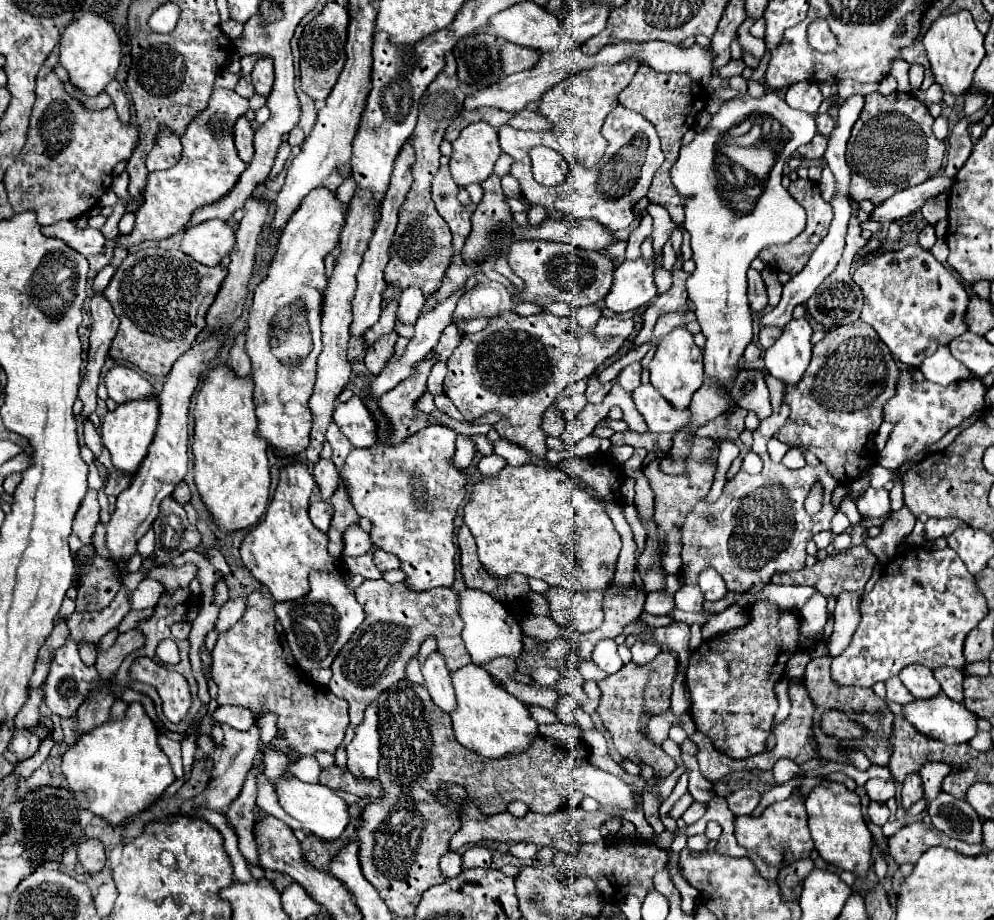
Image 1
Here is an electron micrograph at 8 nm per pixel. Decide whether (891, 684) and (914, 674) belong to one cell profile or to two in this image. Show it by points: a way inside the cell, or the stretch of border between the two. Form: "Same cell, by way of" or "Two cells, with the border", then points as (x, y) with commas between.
Two cells, with the border (898, 676), (904, 687), (915, 698)

